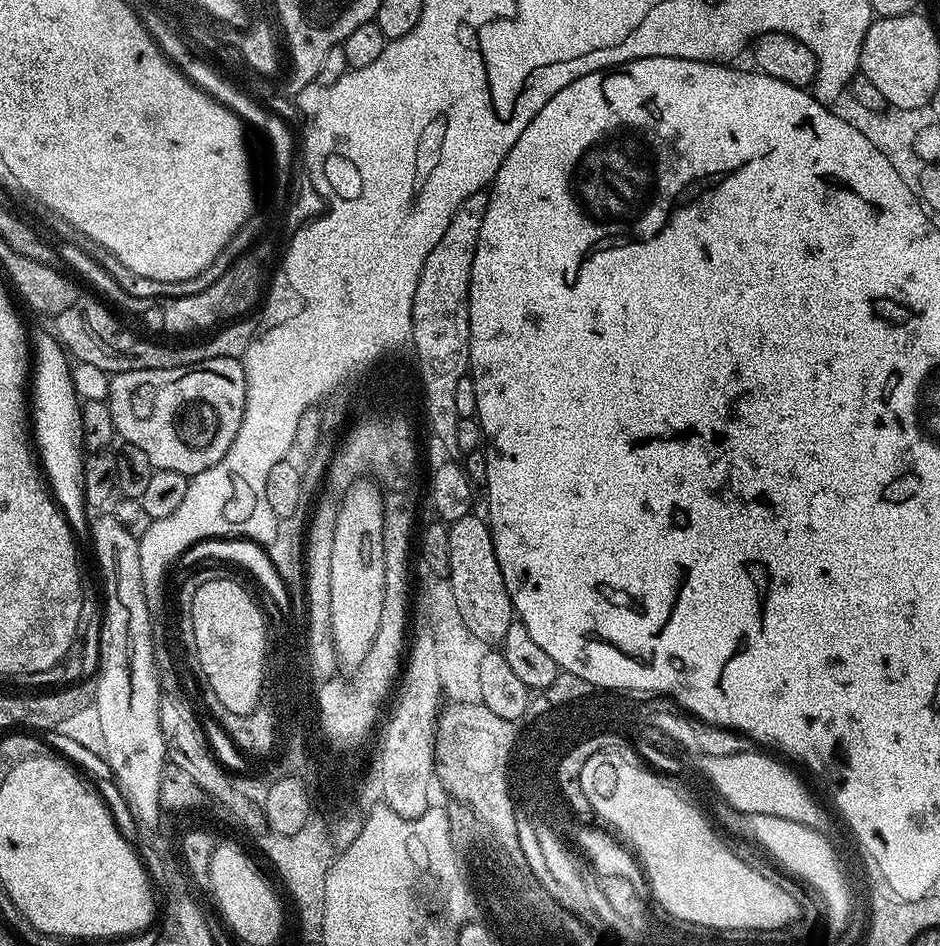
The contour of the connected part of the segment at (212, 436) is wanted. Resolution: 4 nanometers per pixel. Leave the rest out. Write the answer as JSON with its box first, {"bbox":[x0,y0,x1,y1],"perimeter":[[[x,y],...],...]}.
{"bbox":[107,358,247,478],"perimeter":[[[210,358],[177,368],[117,372],[112,376],[107,402],[116,436],[123,443],[138,446],[150,458],[153,469],[178,470],[178,474],[191,478],[214,466],[230,450],[244,421],[247,389],[244,365],[239,359]]]}

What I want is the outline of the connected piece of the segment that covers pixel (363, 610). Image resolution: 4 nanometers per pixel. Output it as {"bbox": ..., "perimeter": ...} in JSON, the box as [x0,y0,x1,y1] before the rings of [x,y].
{"bbox":[329,481,386,661],"perimeter":[[[361,481],[342,505],[336,533],[332,573],[333,616],[329,623],[335,625],[340,655],[346,661],[360,660],[361,653],[368,648],[368,641],[375,633],[376,622],[381,619],[379,612],[384,571],[381,569],[380,518],[384,516],[386,503],[386,500],[377,499],[381,493],[376,484],[369,487]]]}

